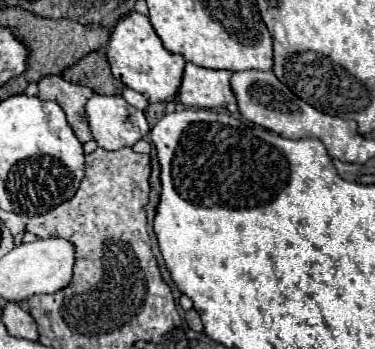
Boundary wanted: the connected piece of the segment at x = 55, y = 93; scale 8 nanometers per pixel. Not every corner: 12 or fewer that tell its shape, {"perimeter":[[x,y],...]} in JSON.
{"perimeter":[[62,75],[38,81],[38,97],[56,101],[82,143],[92,139],[86,101],[90,87]]}

